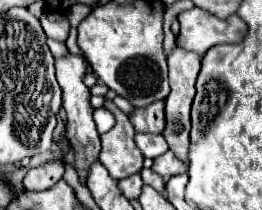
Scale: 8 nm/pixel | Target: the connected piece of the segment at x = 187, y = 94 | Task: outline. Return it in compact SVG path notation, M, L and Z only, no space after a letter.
M176 47L172 51L172 55L168 57L168 67L170 67L170 95L166 97L166 129L164 129L164 139L168 141L170 149L178 155L178 159L182 159L184 163L188 163L188 135L190 135L190 105L194 99L194 83L200 71L200 61L202 57L198 53L190 53L190 51L182 51L180 47Z

